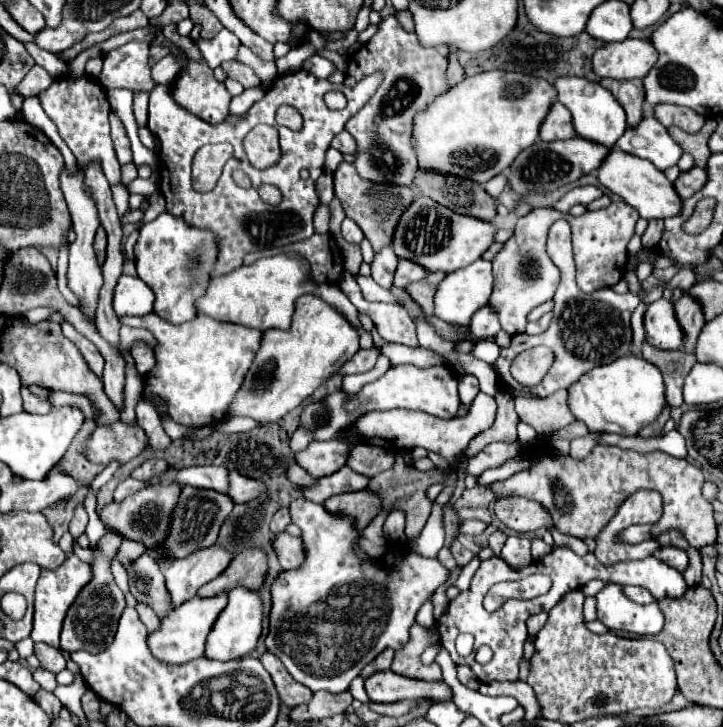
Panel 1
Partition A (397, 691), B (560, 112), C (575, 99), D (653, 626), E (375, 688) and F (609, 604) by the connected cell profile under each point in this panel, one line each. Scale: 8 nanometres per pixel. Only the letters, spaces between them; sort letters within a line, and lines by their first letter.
A E
B
C
D F

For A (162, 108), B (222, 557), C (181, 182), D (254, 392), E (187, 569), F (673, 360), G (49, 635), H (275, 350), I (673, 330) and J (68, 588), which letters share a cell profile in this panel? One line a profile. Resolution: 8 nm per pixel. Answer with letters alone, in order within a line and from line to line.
A C
B E
D H
F
G J
I

